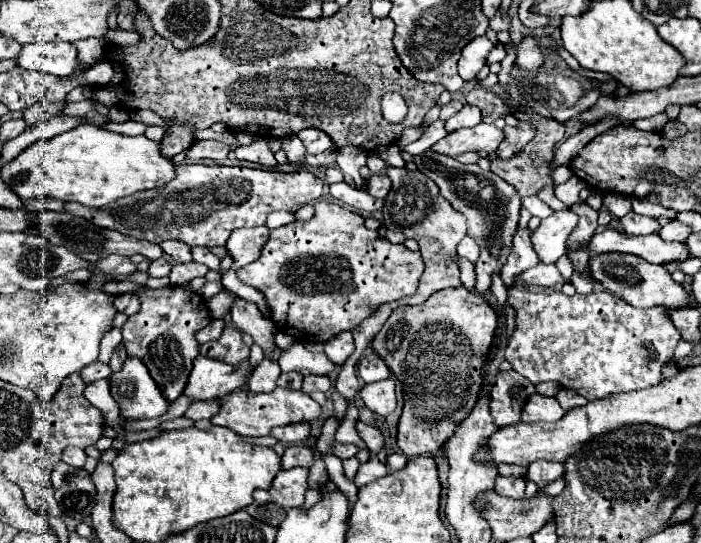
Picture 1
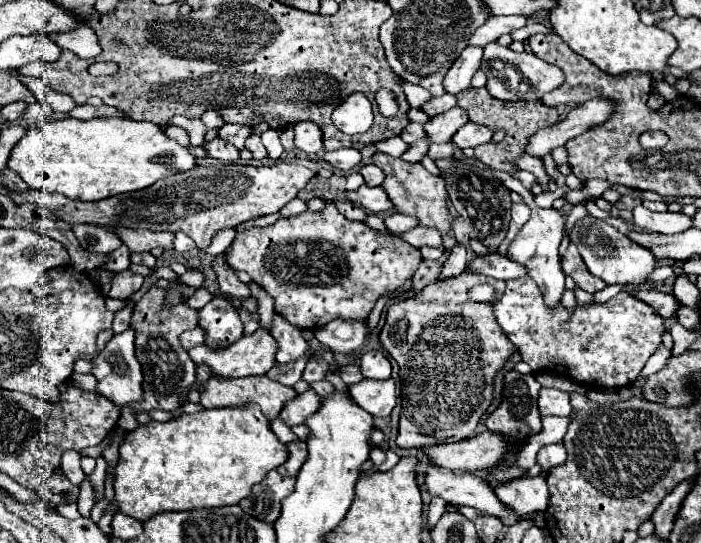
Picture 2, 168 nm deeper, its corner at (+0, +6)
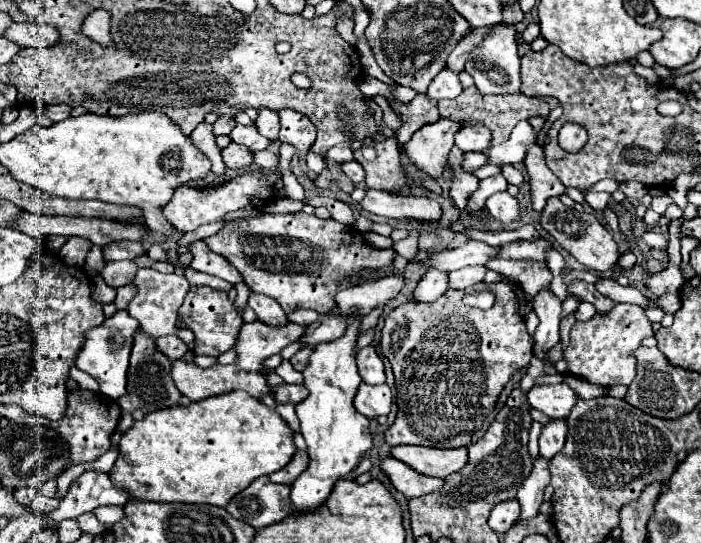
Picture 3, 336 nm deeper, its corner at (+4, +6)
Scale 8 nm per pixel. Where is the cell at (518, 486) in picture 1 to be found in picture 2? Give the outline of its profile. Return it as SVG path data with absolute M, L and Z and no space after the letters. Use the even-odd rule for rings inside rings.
M543 473L537 477L521 477L497 483L493 489L505 505L511 505L511 509L523 515L533 511L545 511L549 505L547 477Z

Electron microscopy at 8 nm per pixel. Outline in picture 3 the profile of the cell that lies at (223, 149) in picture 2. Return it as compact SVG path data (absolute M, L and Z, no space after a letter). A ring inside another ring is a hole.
M231 143L229 147L225 147L221 151L221 157L223 157L225 165L229 169L233 169L233 171L245 171L245 169L249 169L253 165L253 153L243 145Z

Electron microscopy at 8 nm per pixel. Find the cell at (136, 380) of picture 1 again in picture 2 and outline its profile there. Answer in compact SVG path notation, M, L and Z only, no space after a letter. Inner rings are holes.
M127 329L119 335L115 335L93 361L95 361L93 375L99 381L97 393L101 393L103 397L107 397L109 401L113 401L119 407L127 405L127 403L143 401L143 371L141 371L141 365L135 357L135 333L133 333L133 329Z

